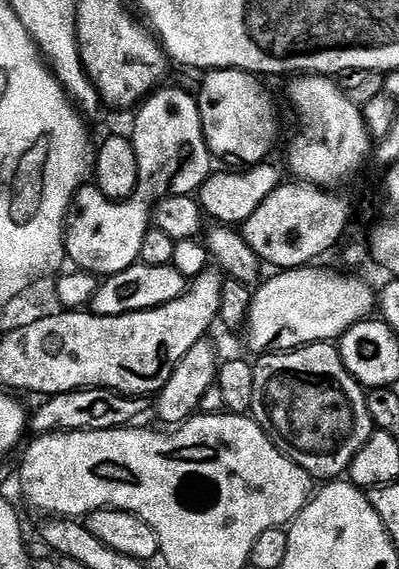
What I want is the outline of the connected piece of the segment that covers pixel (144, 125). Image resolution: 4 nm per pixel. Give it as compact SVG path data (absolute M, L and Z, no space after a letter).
M161 87L141 101L134 120L132 143L138 159L138 190L128 200L115 202L108 199L96 186L83 186L74 195L72 205L75 214L66 217L66 254L75 260L81 271L98 278L109 278L128 270L139 263L140 246L144 246L144 234L152 226L152 209L159 200L169 196L187 196L197 193L203 183L211 176L214 157L205 141L197 97L180 88Z

